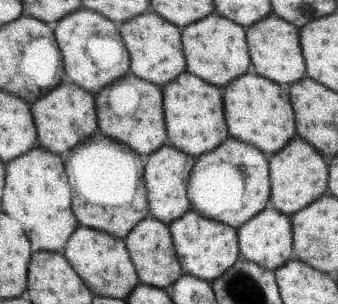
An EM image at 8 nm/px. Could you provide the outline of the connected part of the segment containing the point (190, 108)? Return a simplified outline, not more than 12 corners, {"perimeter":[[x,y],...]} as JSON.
{"perimeter":[[183,72],[162,86],[166,135],[197,157],[226,139],[220,91]]}

